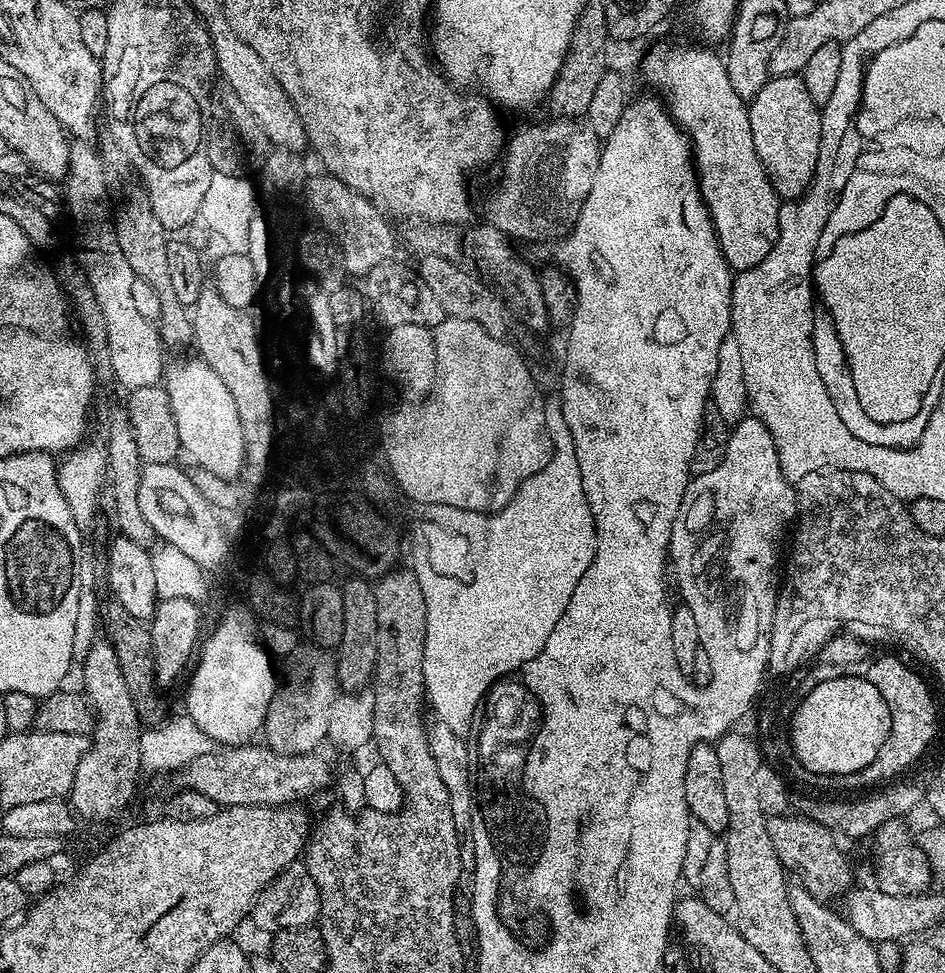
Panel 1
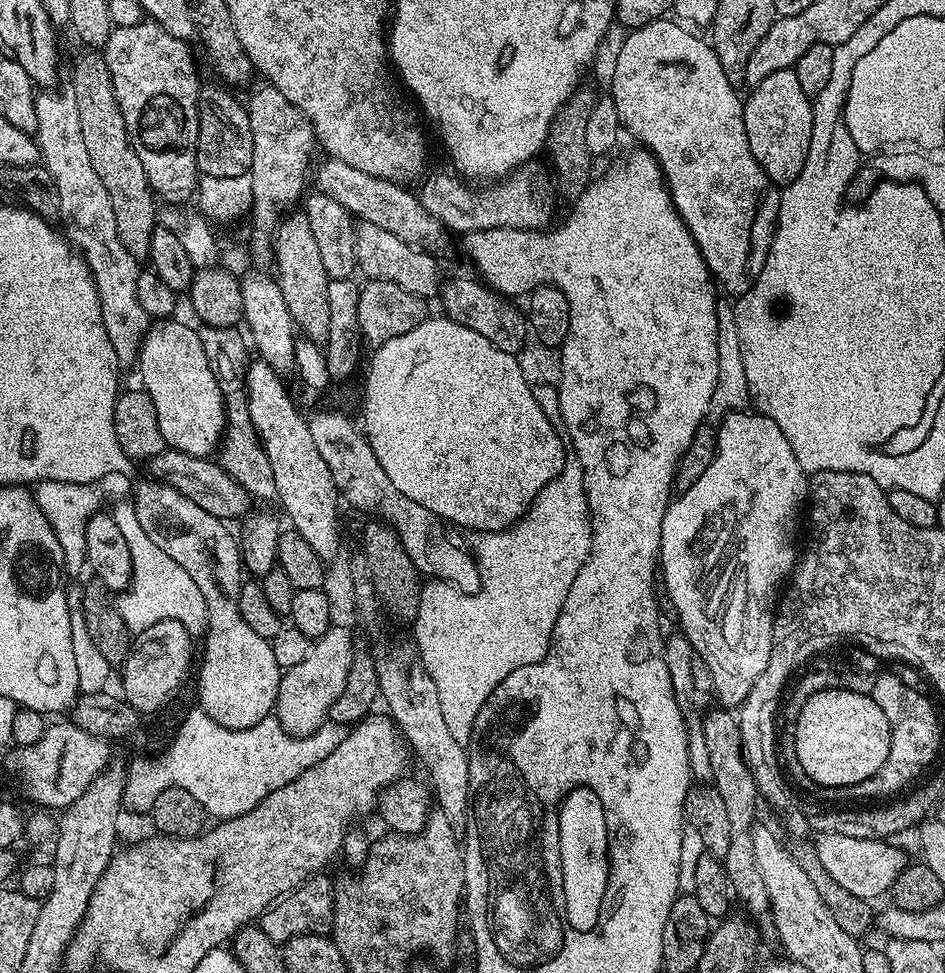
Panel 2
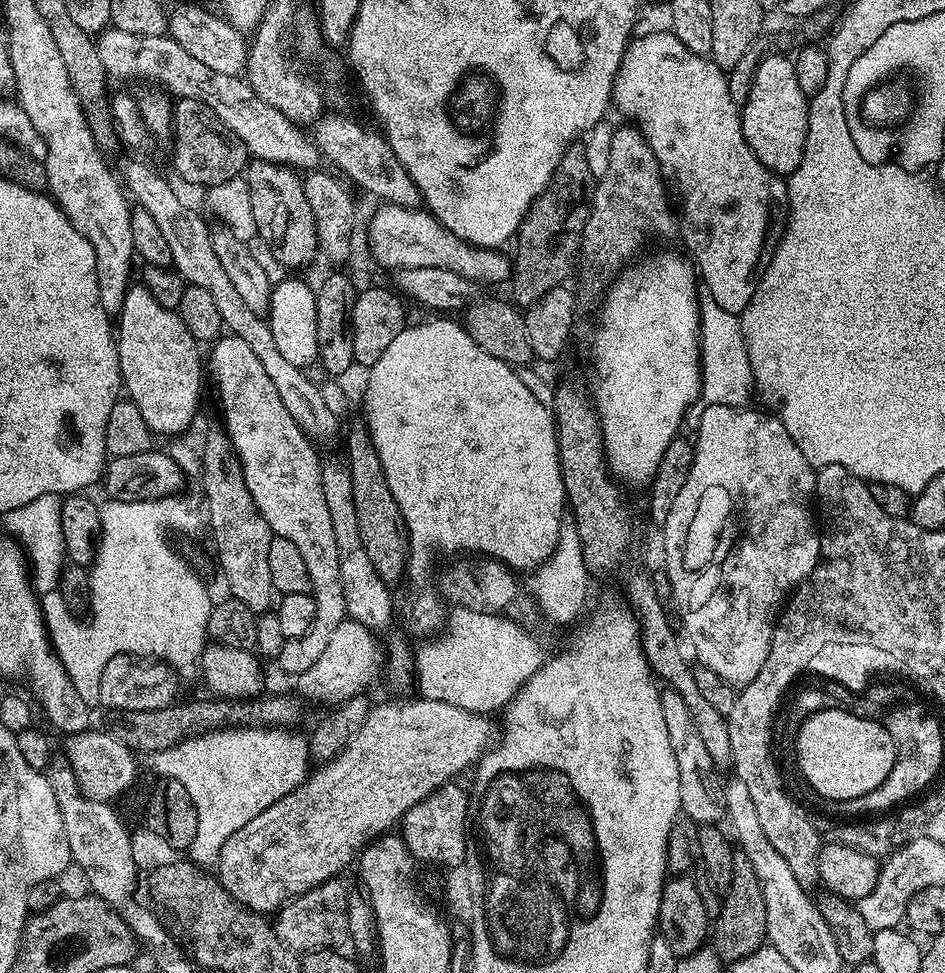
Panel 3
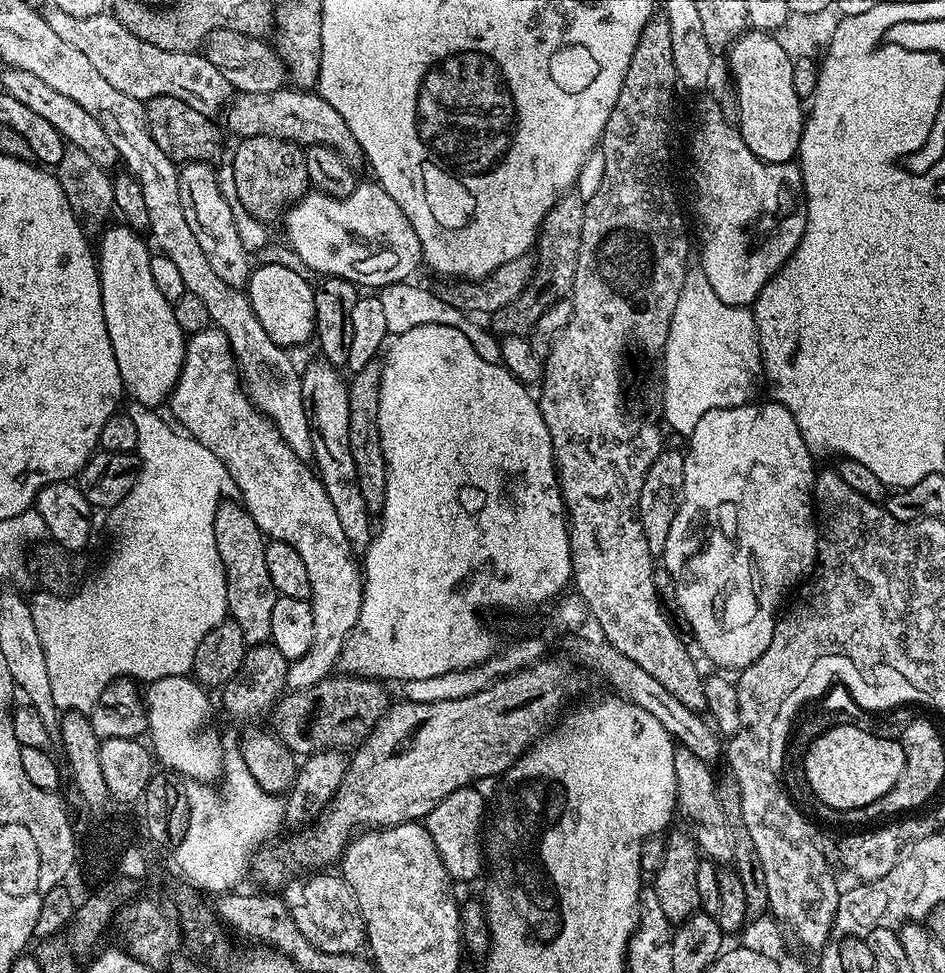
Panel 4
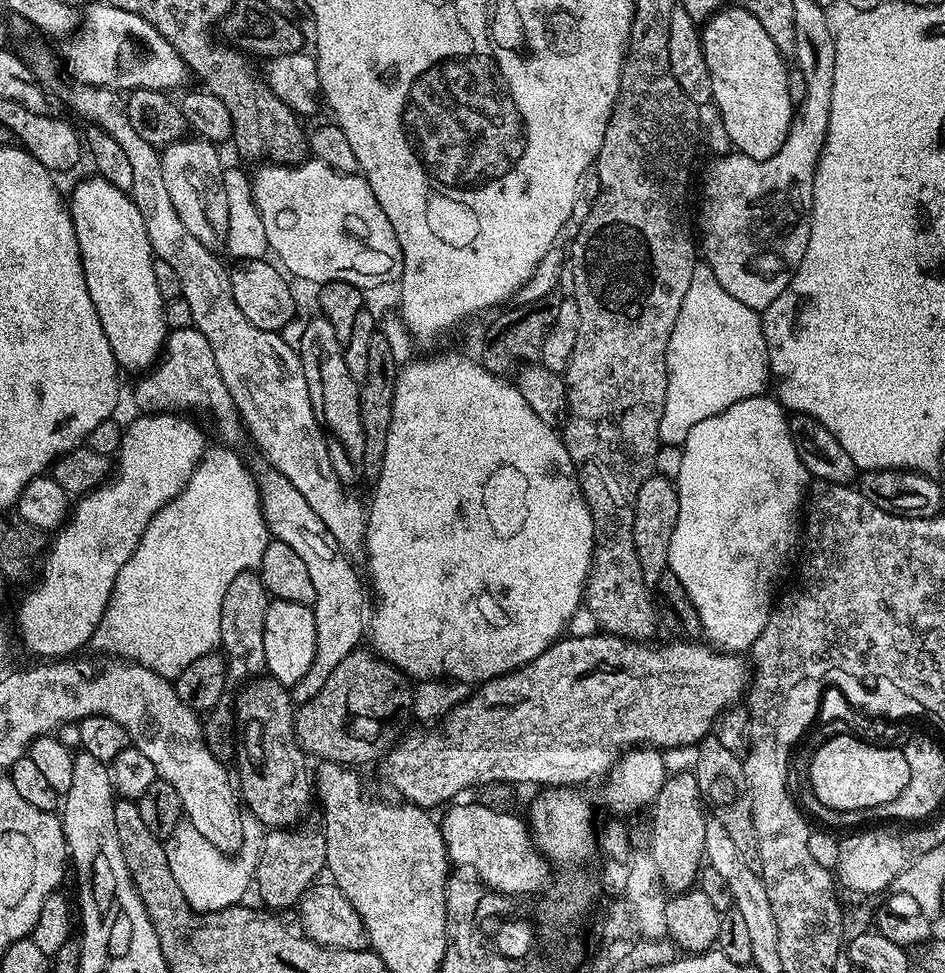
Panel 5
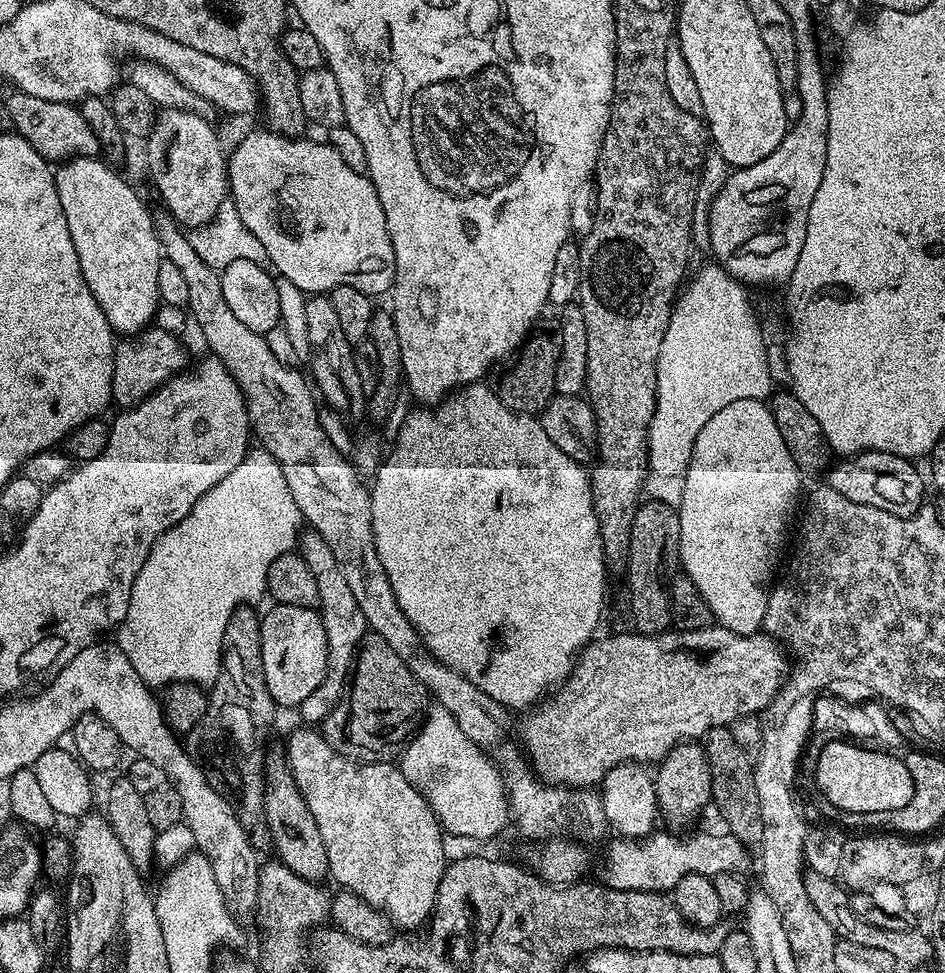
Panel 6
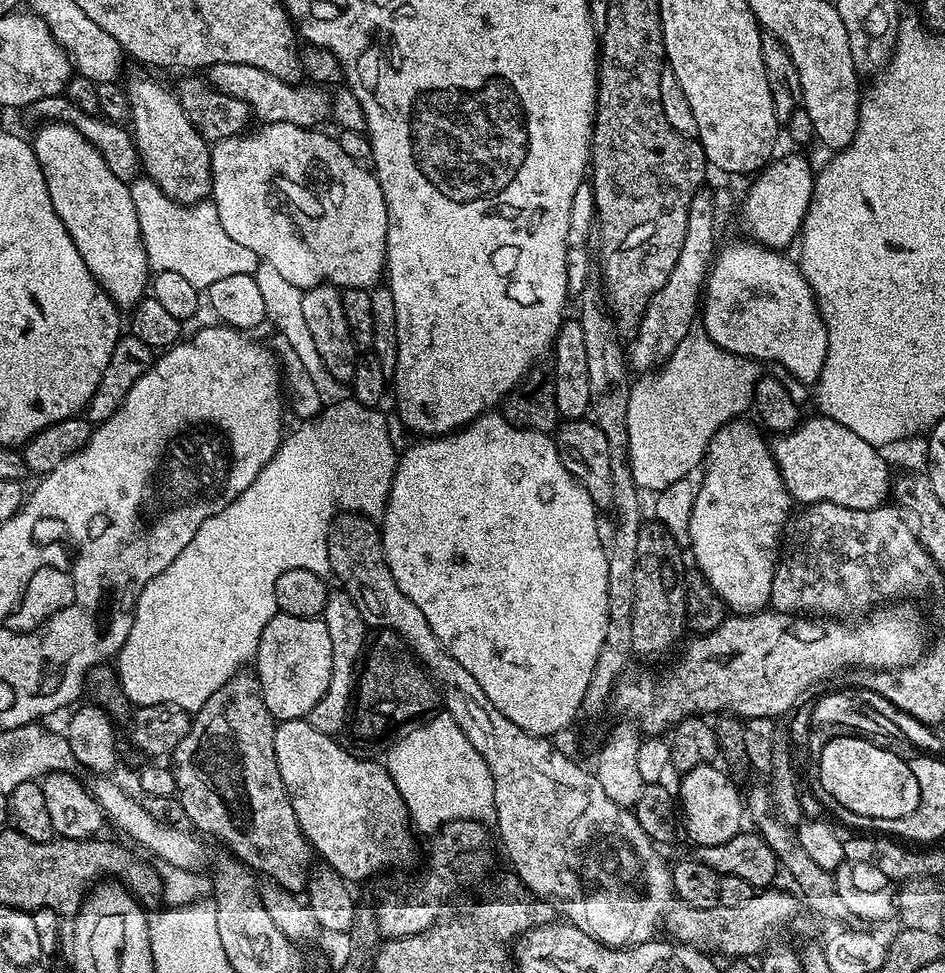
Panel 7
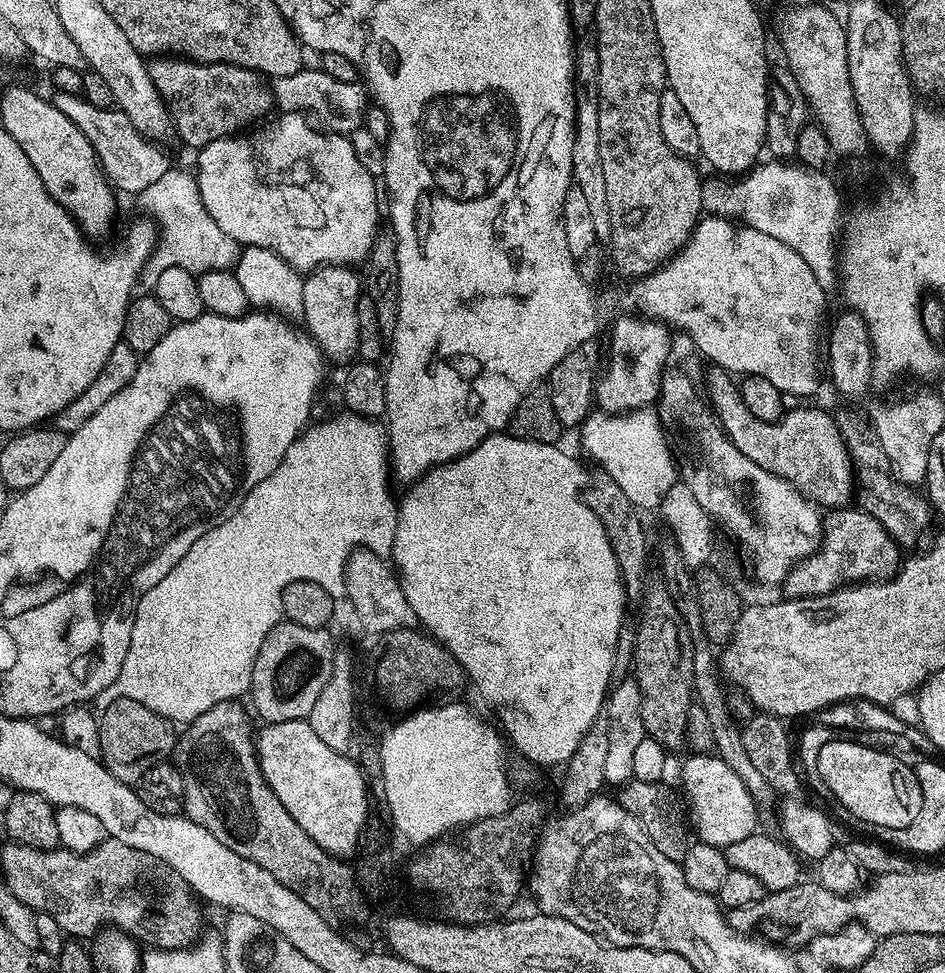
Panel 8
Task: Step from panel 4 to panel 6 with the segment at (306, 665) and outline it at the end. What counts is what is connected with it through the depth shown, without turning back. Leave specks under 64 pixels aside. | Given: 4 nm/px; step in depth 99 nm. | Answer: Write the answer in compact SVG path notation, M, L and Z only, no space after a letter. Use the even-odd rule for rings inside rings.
M149 326L139 334L121 339L114 354L112 404L135 406L140 401L147 400L157 388L163 388L172 377L185 371L189 367L188 352L179 344L180 342L177 337L155 326ZM311 530L305 531L298 541L298 552L304 557L306 566L310 566L314 582L318 582L318 611L322 618L322 626L326 630L326 676L322 678L322 682L318 682L318 690L311 692L300 704L298 715L304 719L301 721L305 725L320 726L344 693L352 671L352 661L356 658L356 650L360 646L366 625L362 618L362 610L358 610L358 601L354 599L354 593L346 583L346 577L342 575L330 546L322 542L320 535Z

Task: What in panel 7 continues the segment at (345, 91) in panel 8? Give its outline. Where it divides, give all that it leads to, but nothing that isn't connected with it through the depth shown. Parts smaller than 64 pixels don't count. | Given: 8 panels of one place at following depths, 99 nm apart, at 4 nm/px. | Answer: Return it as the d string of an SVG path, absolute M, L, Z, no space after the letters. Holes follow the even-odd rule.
M221 60L211 65L212 69L206 72L206 79L209 84L213 84L218 90L222 90L222 94L230 94L232 98L242 98L242 102L246 102L249 113L253 117L257 116L257 121L273 124L274 122L290 122L299 128L316 128L325 119L326 121L332 115L332 96L327 87L314 84L311 82L301 82L291 84L290 82L282 82L282 78L274 78L274 74L266 74L266 70L258 70L258 66L250 66L242 62L230 62L229 60Z

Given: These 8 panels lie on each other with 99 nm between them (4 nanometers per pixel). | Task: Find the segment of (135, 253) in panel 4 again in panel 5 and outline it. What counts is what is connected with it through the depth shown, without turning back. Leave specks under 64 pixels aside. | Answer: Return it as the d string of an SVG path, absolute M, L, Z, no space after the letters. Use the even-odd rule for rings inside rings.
M89 176L89 180L82 181L73 190L72 200L70 196L70 211L78 238L82 270L86 274L86 290L90 290L90 302L94 302L98 310L98 322L102 322L102 330L106 330L106 342L110 342L110 350L114 350L116 363L125 373L140 374L151 369L160 359L170 331L164 320L165 298L158 290L158 282L154 278L150 238L146 234L142 214L138 214L138 206L134 206L131 195L106 182L101 176Z

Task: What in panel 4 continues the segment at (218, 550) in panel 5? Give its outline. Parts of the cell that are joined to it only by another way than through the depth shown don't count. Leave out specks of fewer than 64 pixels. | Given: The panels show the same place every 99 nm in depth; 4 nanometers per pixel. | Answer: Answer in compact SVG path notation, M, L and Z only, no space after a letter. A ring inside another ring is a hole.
M132 402L129 405L126 408L128 417L134 422L134 430L138 430L136 452L138 453L138 475L140 474L140 477L137 478L136 485L132 489L128 488L123 493L120 504L114 509L116 517L113 518L112 524L116 527L117 534L120 535L120 541L117 542L112 557L105 562L104 569L89 582L82 592L78 593L79 591L77 591L67 598L39 594L40 596L31 597L30 600L34 630L38 630L38 642L42 642L42 654L46 654L46 674L50 674L50 690L54 694L57 709L64 714L70 712L91 713L98 698L101 697L104 687L120 677L131 678L136 682L142 682L142 680L144 680L143 682L151 682L158 678L189 675L192 671L194 654L198 650L202 638L206 638L206 634L210 634L210 630L214 630L214 626L218 626L228 616L226 574L224 573L224 563L218 554L218 542L214 536L214 518L216 517L216 509L222 503L220 495L227 488L233 487L230 474L218 458L218 454L214 454L214 450L206 450L206 446L202 446L202 442L198 442L193 436L177 430L167 419L164 421L159 416L159 411L150 409L145 404Z

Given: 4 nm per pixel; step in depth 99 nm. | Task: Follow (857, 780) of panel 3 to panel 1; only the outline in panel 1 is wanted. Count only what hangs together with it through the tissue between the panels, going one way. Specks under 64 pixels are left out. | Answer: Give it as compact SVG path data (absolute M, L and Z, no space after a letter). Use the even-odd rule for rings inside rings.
M836 677L815 686L795 705L790 717L792 751L805 767L817 775L854 774L874 762L878 750L891 734L891 714L882 694L865 677Z

